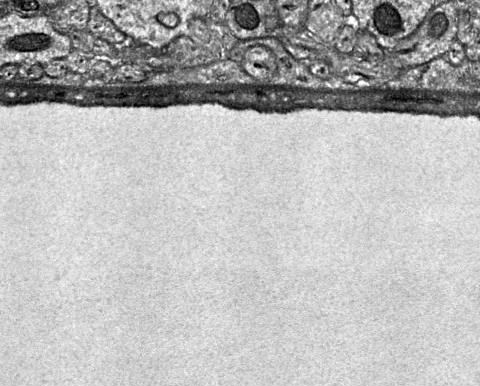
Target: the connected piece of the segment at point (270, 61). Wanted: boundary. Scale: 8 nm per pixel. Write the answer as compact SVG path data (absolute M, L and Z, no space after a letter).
M254 39L238 41L228 51L228 57L240 62L243 69L256 78L267 78L276 69L276 57L272 50L264 45L254 45Z

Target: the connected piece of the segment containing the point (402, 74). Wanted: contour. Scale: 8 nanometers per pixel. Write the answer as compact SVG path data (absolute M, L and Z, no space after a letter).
M329 45L323 51L323 59L331 67L332 75L326 79L312 80L312 88L359 89L381 86L388 80L400 78L415 80L415 89L418 89L419 72L390 64L387 51L382 60L367 60L356 58L352 53L340 52Z

